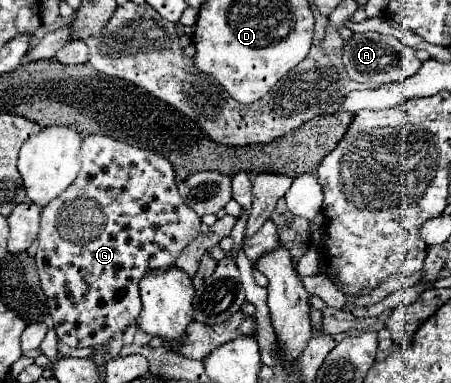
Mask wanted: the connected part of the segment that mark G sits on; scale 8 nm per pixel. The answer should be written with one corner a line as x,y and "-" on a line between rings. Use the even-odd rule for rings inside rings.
102,134
86,136
86,140
82,144
82,168
80,168
76,180
66,188
66,192
62,192
58,198
54,198
50,204
44,206
42,220
40,220
40,232
38,232
38,240
40,242
38,242
38,252
36,252
36,264
38,264
40,282
42,282
44,294
48,298
48,308
50,308
50,316
54,320
54,330
56,330
58,338
64,340
72,348
78,348
78,346
80,348
84,348
84,346
100,346
100,344
108,344
116,332
122,332
130,324
134,324
138,314
140,314
138,282
146,276
148,270
158,270
158,268
174,266
174,262
180,256
180,252
188,246
188,242
192,242
198,236
198,228
200,228
200,218
196,216
196,212
192,208
182,204
180,194
176,190
176,180
174,180
172,164
166,158
156,156
156,154
152,154
148,150
134,148
134,146
124,144
120,140
102,136

